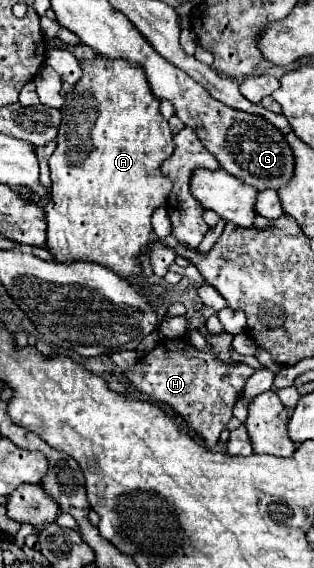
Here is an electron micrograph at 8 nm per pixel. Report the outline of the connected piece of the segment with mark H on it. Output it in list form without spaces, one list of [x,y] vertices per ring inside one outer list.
[[[205,325],[199,327],[199,331],[207,337],[209,343],[215,345],[219,359],[213,359],[213,355],[209,353],[203,353],[203,357],[189,357],[185,349],[169,351],[167,345],[159,345],[151,353],[143,355],[139,363],[131,371],[127,371],[127,377],[143,395],[171,407],[173,413],[179,415],[179,419],[207,443],[207,447],[215,447],[219,441],[219,433],[233,417],[231,409],[239,399],[247,377],[253,373],[253,367],[245,363],[237,363],[235,367],[235,361],[229,357],[229,347],[233,341],[231,333],[209,335]]]

